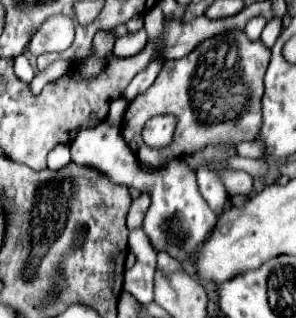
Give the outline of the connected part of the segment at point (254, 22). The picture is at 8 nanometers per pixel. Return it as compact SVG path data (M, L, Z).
M254 16L252 20L248 20L248 24L246 24L246 28L244 28L244 30L246 30L246 36L248 36L250 40L258 40L264 26L266 26L266 20L264 20L262 16Z

